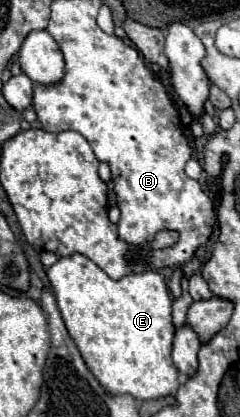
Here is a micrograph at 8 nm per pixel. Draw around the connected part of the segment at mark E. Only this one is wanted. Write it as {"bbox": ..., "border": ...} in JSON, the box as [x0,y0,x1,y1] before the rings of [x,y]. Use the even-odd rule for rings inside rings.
{"bbox":[47,254,179,400],"border":[[[81,254],[59,258],[49,270],[47,278],[57,298],[59,312],[67,326],[69,336],[77,344],[87,368],[99,380],[99,384],[111,394],[129,394],[135,400],[153,400],[169,396],[179,386],[179,370],[171,360],[171,344],[175,326],[171,322],[171,296],[165,280],[159,272],[147,270],[131,274],[121,280],[111,280],[99,266]]]}

